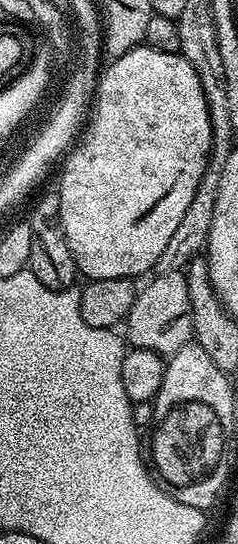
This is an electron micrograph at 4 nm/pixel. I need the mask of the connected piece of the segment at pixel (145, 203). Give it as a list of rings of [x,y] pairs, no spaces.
[[[141,46],[115,57],[109,64],[112,65],[108,69],[106,69],[107,67],[103,69],[98,80],[98,87],[94,92],[96,109],[92,112],[88,133],[85,134],[84,141],[80,145],[76,144],[67,153],[68,161],[65,162],[64,169],[60,172],[60,189],[58,189],[62,238],[74,254],[79,275],[88,280],[137,278],[136,276],[142,275],[143,272],[151,273],[155,269],[158,258],[162,258],[162,250],[166,250],[166,245],[170,243],[170,238],[174,235],[178,221],[186,214],[186,209],[194,198],[194,190],[198,190],[198,182],[202,182],[202,174],[208,168],[208,157],[212,155],[212,127],[210,126],[208,103],[204,97],[202,82],[194,70],[194,66],[190,66],[190,62],[186,62],[184,56]]]

